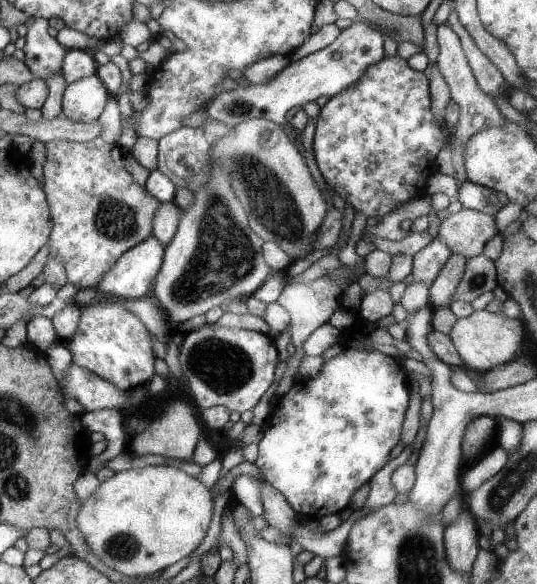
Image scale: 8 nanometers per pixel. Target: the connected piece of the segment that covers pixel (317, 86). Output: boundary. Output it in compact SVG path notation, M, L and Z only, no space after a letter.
M355 21L329 45L309 53L298 61L291 61L285 68L266 83L238 86L223 91L205 108L211 119L221 120L234 127L254 118L267 119L285 125L287 112L293 106L303 106L319 96L335 97L342 90L351 88L361 80L371 66L385 57L382 32L363 21Z

